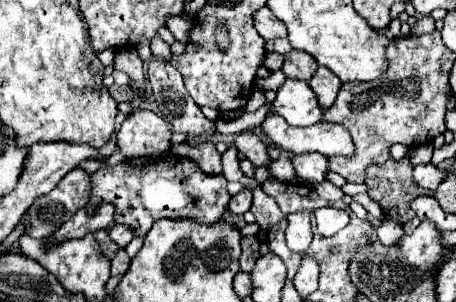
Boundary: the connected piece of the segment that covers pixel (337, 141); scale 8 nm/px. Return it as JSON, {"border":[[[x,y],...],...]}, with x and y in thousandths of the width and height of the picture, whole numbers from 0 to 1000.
{"border":[[[610,371],[583,384],[570,417],[575,444],[592,464],[596,483],[614,483],[632,503],[702,503],[711,517],[768,517],[776,503],[776,477],[768,444],[746,411],[693,404],[675,424],[636,417]]]}

